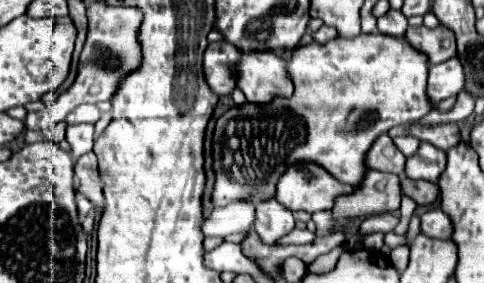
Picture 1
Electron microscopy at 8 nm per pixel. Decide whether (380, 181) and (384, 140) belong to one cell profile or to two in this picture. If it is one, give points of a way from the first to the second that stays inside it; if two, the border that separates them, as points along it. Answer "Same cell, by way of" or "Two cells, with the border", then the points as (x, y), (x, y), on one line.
Two cells, with the border (369, 169), (402, 175)

